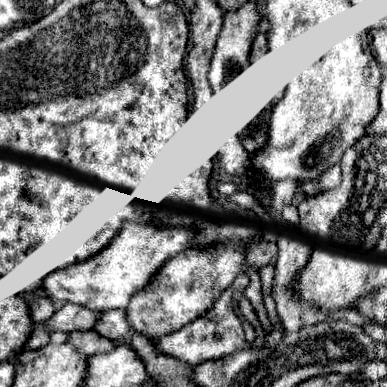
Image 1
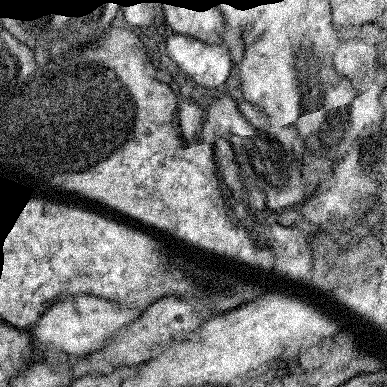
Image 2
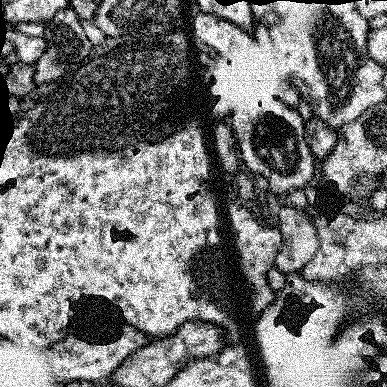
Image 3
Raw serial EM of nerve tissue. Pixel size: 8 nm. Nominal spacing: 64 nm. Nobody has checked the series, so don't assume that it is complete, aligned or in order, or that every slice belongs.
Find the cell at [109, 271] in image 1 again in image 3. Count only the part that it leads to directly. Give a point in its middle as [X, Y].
[90, 357]

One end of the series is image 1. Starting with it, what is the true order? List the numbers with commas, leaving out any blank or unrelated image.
1, 2, 3

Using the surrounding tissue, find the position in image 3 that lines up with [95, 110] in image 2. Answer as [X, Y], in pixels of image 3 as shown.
[158, 83]

